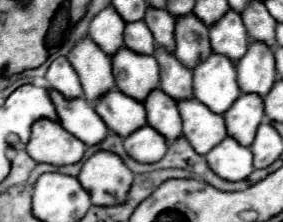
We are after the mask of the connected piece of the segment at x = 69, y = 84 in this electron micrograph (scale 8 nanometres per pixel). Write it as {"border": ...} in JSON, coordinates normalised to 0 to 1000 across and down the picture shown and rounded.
{"border":[[[208,252],[173,288],[173,315],[166,315],[159,351],[173,360],[180,396],[208,405],[237,441],[279,441],[293,423],[279,342],[230,252]]]}

